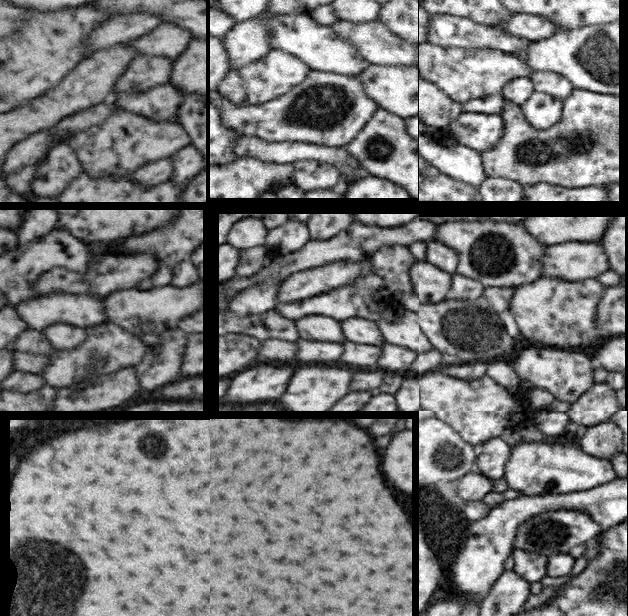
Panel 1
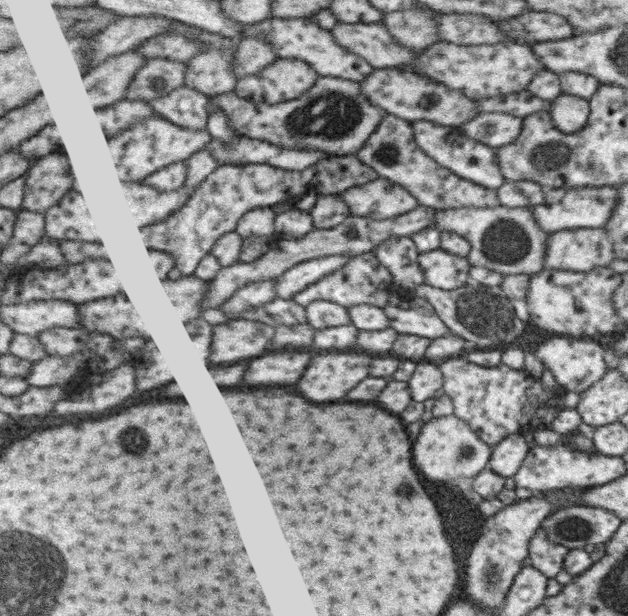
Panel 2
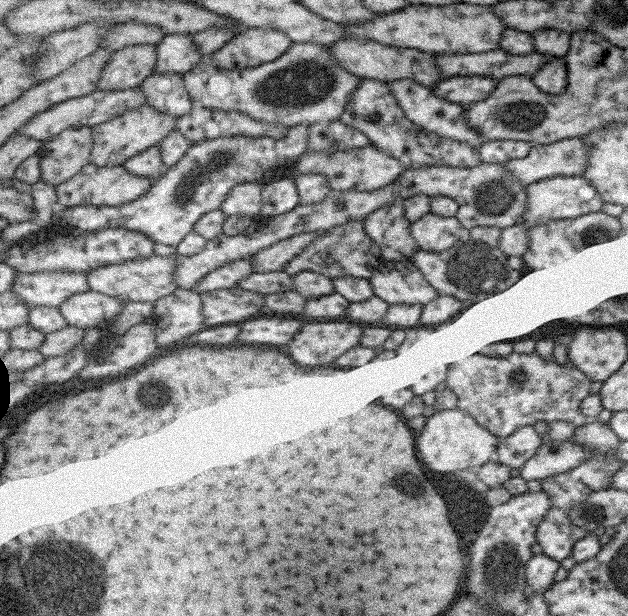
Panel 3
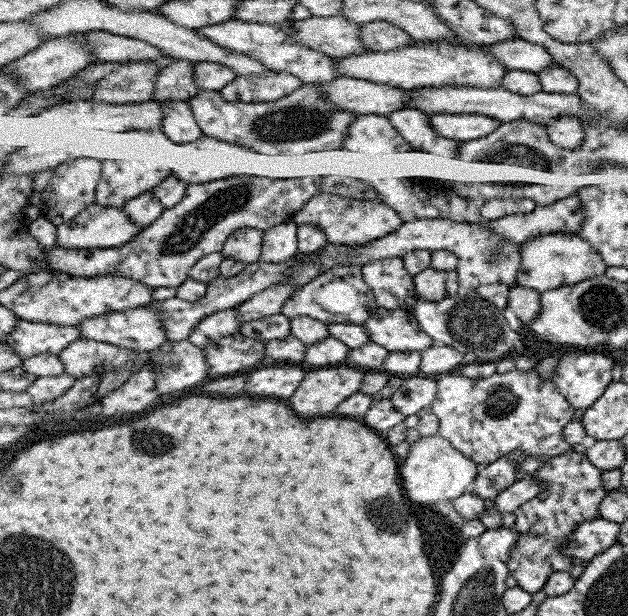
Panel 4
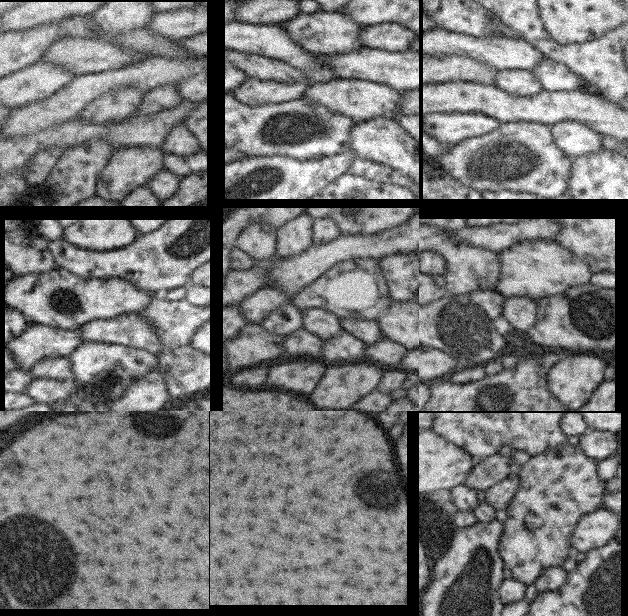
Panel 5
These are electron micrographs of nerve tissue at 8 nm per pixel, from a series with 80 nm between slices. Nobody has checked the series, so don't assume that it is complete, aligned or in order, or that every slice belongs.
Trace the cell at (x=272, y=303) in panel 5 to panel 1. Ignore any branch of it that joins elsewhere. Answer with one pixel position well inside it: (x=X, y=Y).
(x=303, y=286)

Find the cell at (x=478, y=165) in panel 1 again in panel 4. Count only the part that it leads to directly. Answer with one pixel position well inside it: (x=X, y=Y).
(x=415, y=125)

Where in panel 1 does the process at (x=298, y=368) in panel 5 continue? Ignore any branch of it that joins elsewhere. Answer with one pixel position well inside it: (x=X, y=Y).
(x=257, y=385)

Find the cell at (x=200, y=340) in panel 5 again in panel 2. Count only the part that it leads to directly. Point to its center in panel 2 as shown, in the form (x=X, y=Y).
(x=247, y=300)

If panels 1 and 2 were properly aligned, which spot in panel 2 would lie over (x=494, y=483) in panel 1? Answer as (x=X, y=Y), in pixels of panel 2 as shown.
(x=509, y=479)

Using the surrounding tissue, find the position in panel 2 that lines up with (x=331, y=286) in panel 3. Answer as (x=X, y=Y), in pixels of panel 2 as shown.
(x=346, y=316)

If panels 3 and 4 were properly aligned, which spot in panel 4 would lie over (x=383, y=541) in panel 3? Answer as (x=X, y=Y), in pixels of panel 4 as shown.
(x=357, y=570)

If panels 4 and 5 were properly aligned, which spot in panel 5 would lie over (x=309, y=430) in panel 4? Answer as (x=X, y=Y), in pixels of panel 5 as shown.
(x=297, y=411)

